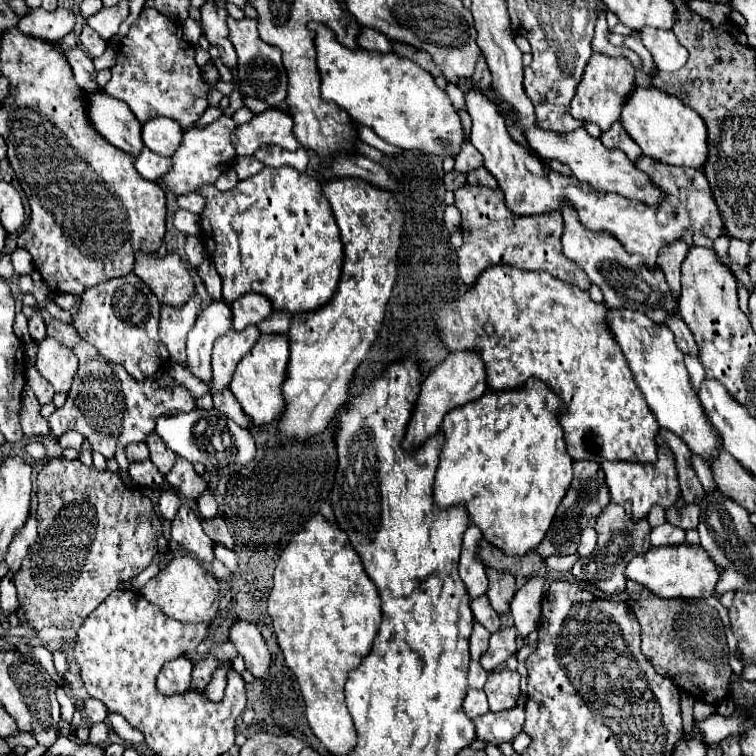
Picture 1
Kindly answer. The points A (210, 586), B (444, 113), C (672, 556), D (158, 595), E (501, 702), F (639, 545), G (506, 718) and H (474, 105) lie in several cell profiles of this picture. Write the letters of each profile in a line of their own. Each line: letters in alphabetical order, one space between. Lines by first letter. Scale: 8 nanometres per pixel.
A D
B
C
E
F
G
H

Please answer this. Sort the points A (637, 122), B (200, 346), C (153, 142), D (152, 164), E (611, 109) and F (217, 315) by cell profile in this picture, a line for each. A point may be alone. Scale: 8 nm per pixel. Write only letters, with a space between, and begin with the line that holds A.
A
B F
C
D
E

